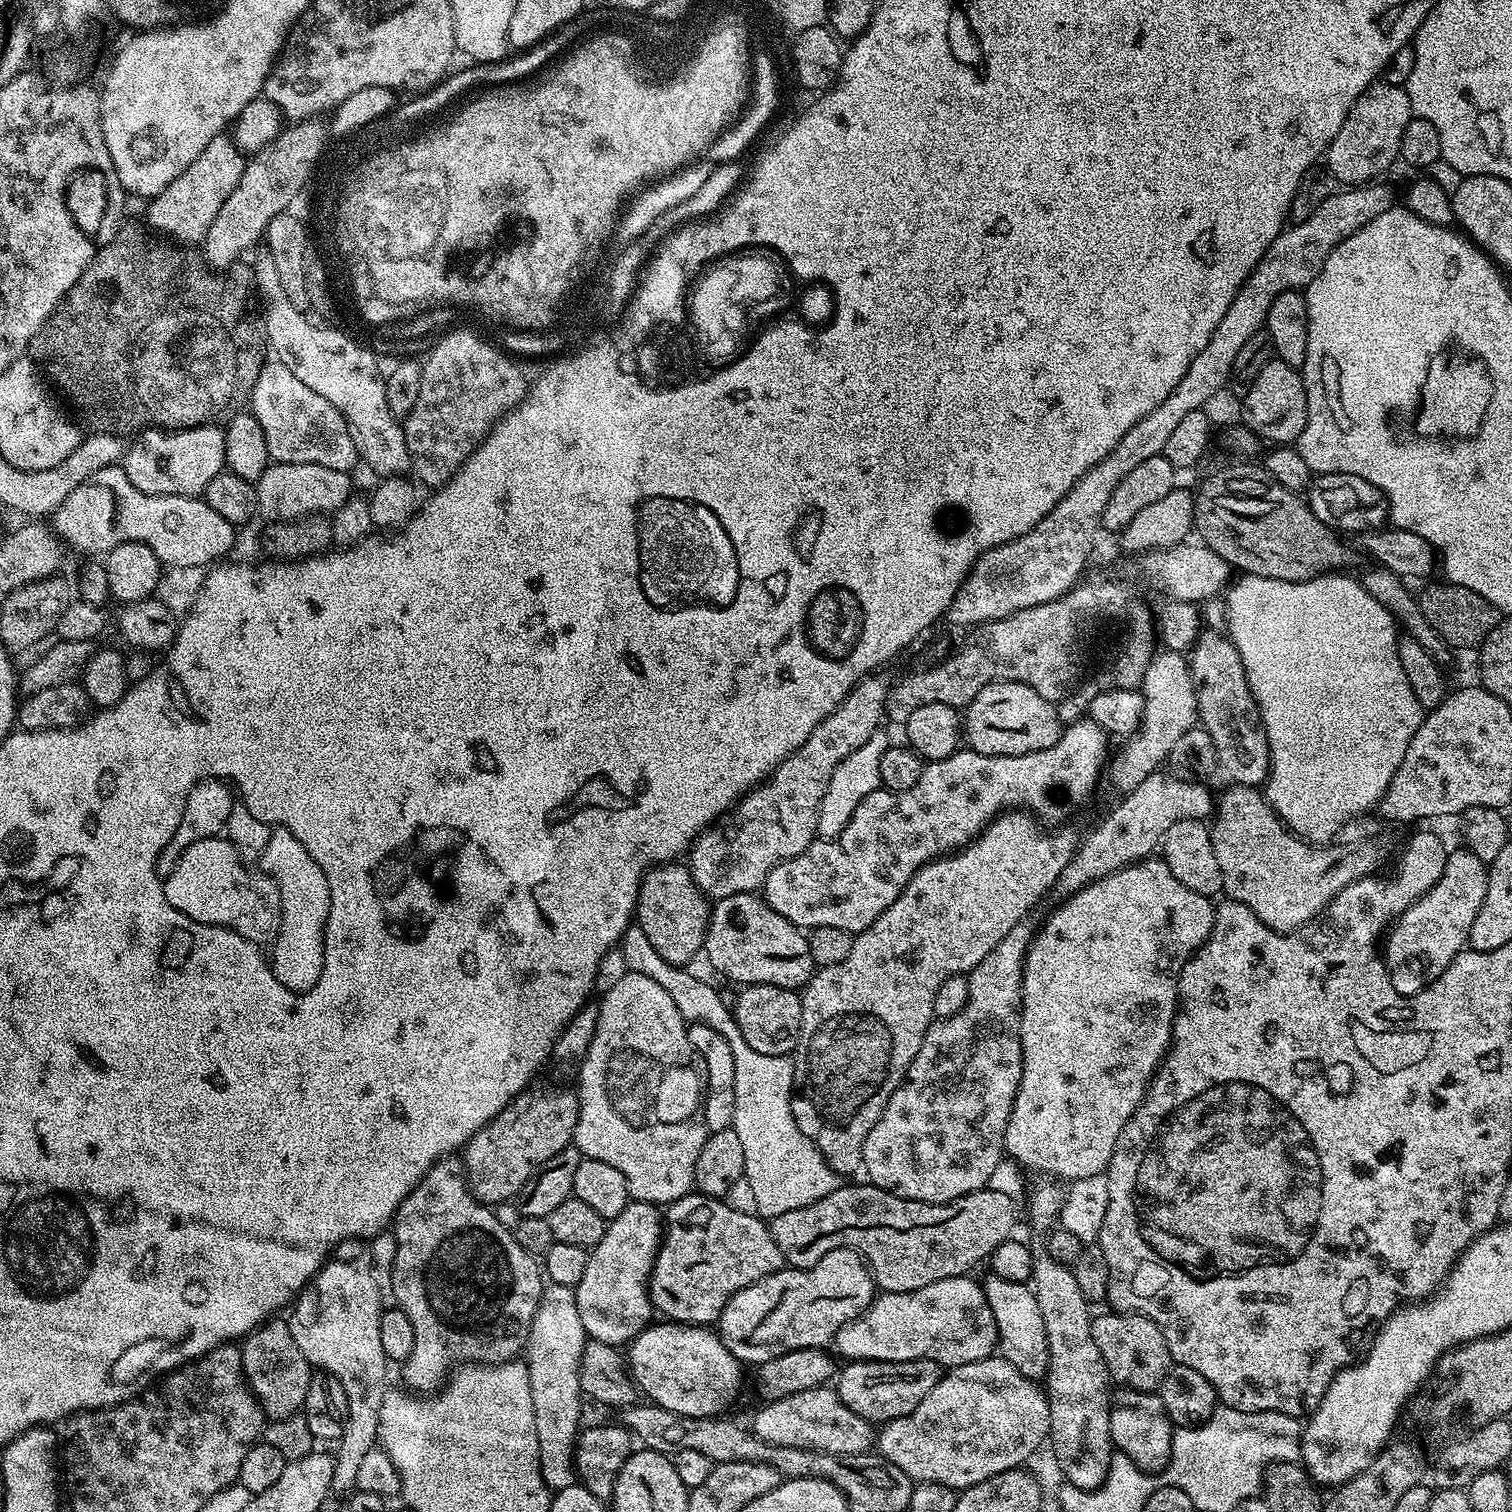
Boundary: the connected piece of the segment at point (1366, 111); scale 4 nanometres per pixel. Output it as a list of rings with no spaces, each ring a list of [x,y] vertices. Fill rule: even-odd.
[[[1385,82],[1372,84],[1354,102],[1338,138],[1328,144],[1326,167],[1333,179],[1344,186],[1363,186],[1375,181],[1392,163],[1400,160],[1402,130],[1413,120],[1407,90]]]

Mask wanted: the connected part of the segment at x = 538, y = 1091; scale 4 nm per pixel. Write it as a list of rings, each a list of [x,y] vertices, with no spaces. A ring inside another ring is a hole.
[[[536,1088],[525,1090],[507,1104],[486,1126],[482,1126],[462,1149],[463,1173],[466,1177],[468,1191],[481,1204],[496,1206],[499,1200],[519,1197],[522,1186],[554,1154],[573,1143],[572,1135],[578,1122],[580,1097],[568,1088]]]

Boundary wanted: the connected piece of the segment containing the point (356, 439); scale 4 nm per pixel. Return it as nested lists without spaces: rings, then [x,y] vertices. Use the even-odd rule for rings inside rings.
[[[262,258],[256,264],[256,284],[264,295],[264,328],[262,324],[262,336],[267,347],[275,359],[294,378],[299,378],[304,385],[310,386],[314,394],[322,394],[330,406],[334,406],[344,416],[346,426],[350,430],[350,438],[356,447],[356,455],[364,460],[377,472],[377,477],[399,476],[407,473],[412,466],[412,459],[406,450],[406,434],[403,423],[393,414],[390,406],[386,406],[386,390],[384,389],[384,376],[380,372],[380,364],[376,361],[377,353],[371,347],[363,346],[356,340],[351,340],[344,332],[336,328],[319,328],[311,324],[303,316],[301,309],[290,304],[285,291],[278,284],[278,276],[275,274],[274,262],[268,258]]]

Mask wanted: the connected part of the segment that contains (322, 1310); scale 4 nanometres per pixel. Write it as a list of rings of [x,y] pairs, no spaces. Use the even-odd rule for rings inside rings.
[[[329,1259],[317,1272],[312,1283],[296,1297],[287,1317],[290,1334],[294,1334],[294,1342],[298,1350],[302,1350],[302,1358],[312,1365],[313,1369],[329,1372],[338,1382],[342,1382],[342,1390],[346,1390],[346,1426],[342,1430],[334,1451],[334,1478],[331,1495],[347,1497],[356,1488],[358,1469],[366,1454],[377,1447],[376,1431],[380,1425],[382,1402],[390,1391],[388,1384],[388,1368],[390,1362],[386,1358],[386,1350],[382,1350],[382,1334],[378,1330],[382,1303],[380,1304],[380,1284],[376,1281],[376,1272],[368,1260],[335,1260]]]

